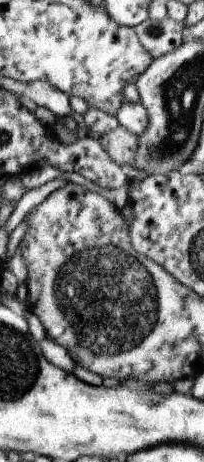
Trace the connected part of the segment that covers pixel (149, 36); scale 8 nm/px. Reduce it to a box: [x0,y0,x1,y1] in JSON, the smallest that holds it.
[134,17,186,59]

